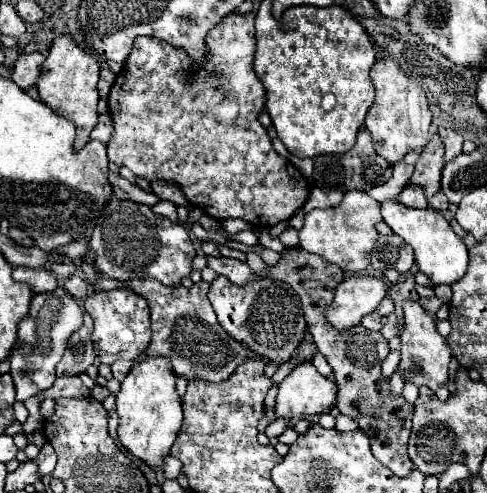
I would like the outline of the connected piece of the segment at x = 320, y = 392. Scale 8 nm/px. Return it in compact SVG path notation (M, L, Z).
M301 363L279 383L275 413L283 419L321 415L331 409L335 397L335 383L323 377L311 363Z

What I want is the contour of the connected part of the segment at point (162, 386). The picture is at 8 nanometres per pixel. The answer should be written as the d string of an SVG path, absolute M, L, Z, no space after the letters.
M139 355L135 359L133 369L121 383L121 391L117 393L117 413L119 413L119 441L127 451L131 451L135 457L143 459L151 467L161 467L163 465L163 455L169 453L181 423L183 423L183 411L181 411L181 401L177 395L175 387L175 373L171 369L169 357L147 357Z

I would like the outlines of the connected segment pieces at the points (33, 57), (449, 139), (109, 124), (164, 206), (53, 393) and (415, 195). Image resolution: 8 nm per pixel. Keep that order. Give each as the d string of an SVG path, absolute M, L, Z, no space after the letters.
M27 53L27 55L19 55L19 59L13 65L13 81L27 91L29 87L33 87L39 77L41 77L41 65L43 65L45 57L41 53Z
M439 127L437 133L441 135L443 143L445 143L445 161L449 163L453 157L457 157L459 153L463 153L463 137L455 131L455 129L445 129L445 127Z
M109 113L99 115L99 121L97 121L95 129L91 131L91 139L97 139L103 145L107 145L109 139L111 139L111 133L113 133L113 119L111 119L111 115Z
M159 201L159 203L153 207L153 211L159 213L159 215L165 215L165 217L171 219L171 221L179 221L179 217L177 217L177 207L175 207L173 203L169 203L169 201Z
M57 377L53 387L41 393L39 399L43 401L45 397L61 399L61 397L89 397L89 395L91 391L81 383L81 377Z
M407 185L399 197L397 197L399 203L405 203L407 207L427 207L427 197L423 193L423 189L419 185Z

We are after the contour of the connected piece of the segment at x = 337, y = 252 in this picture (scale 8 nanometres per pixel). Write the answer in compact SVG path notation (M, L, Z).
M347 191L343 201L331 209L313 209L305 215L303 229L299 231L299 245L323 257L329 263L339 265L343 271L357 273L369 267L371 249L377 241L375 223L381 221L381 203L365 195L363 191Z

